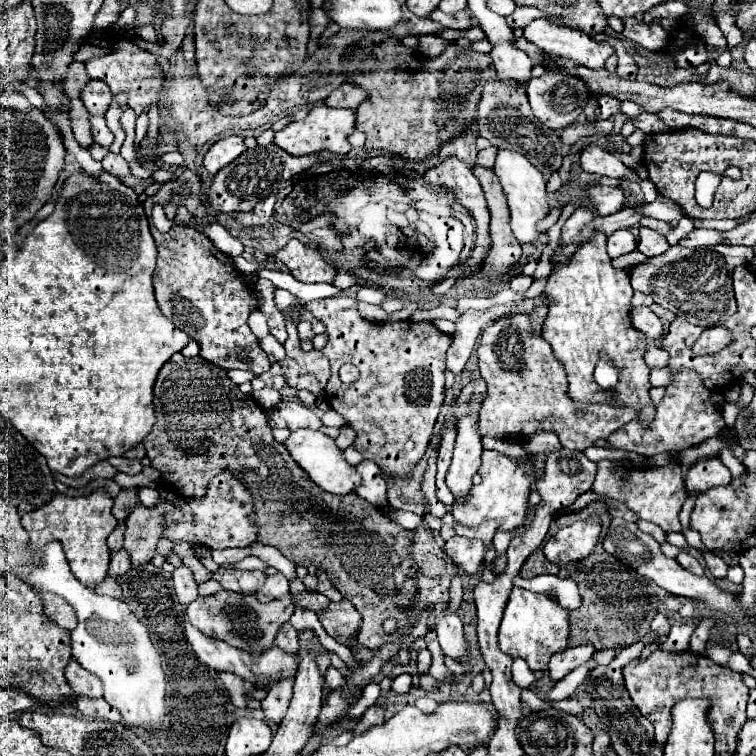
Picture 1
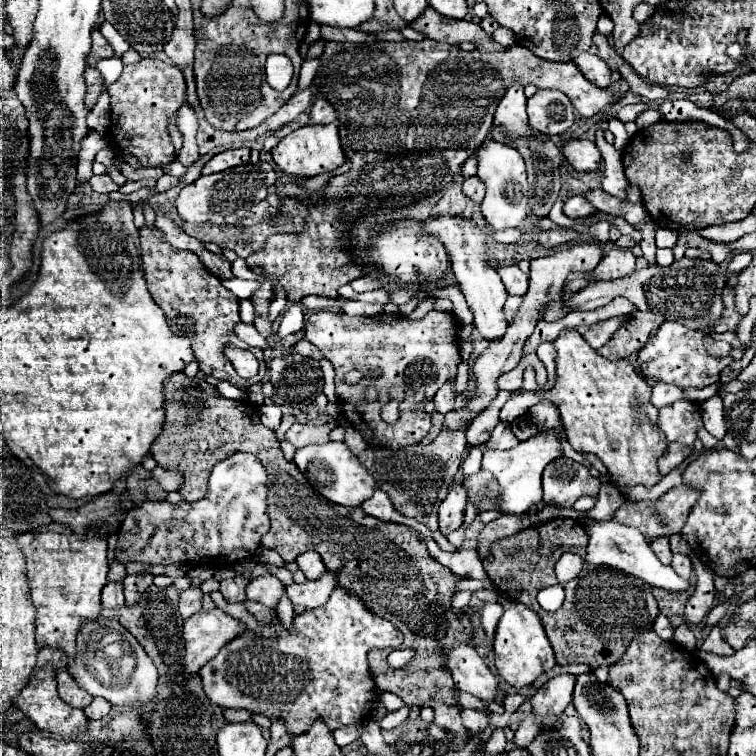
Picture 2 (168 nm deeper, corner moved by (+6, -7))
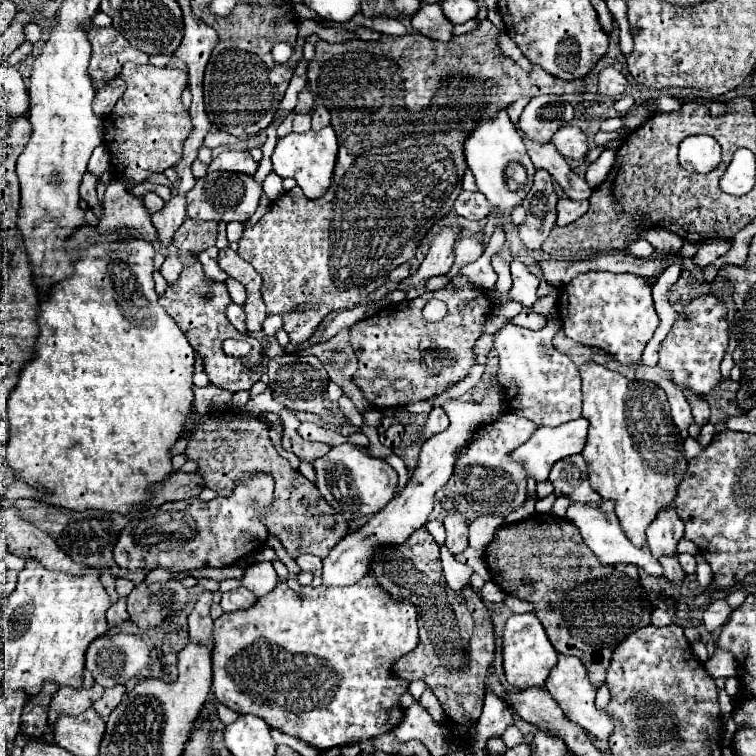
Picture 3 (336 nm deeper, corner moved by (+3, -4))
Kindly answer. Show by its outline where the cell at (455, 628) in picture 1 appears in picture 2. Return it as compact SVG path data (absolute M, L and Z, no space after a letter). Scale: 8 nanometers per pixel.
M455 644L449 652L447 668L459 690L469 692L483 702L495 702L497 696L505 696L499 688L499 678L495 678L471 644Z

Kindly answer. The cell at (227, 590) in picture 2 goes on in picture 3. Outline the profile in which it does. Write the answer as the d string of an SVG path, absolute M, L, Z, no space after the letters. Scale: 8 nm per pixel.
M238 587L238 589L232 589L232 591L228 591L228 593L222 595L220 607L228 613L228 611L238 611L238 609L248 609L254 603L256 603L256 595L252 595L244 587Z

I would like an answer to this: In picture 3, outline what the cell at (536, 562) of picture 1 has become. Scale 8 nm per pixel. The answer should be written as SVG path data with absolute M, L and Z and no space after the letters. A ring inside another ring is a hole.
M534 513L532 517L528 517L520 523L504 525L494 533L494 539L490 541L490 545L484 551L484 557L486 557L488 569L490 569L490 577L496 581L496 585L506 595L512 595L516 599L522 599L522 601L528 601L534 605L534 613L540 619L540 623L544 625L554 649L558 653L572 653L572 657L578 657L586 665L588 675L590 675L592 683L596 683L596 687L600 687L600 683L606 681L606 669L610 665L614 649L630 633L650 625L650 615L654 611L654 605L650 603L650 599L646 597L646 593L640 585L638 567L622 565L622 563L620 565L600 565L596 555L588 549L588 545L580 537L578 527L564 517L556 517L554 513L546 513L546 515ZM572 563L580 565L578 573L572 573L568 569L568 567L572 567ZM524 579L528 579L530 583L526 585Z

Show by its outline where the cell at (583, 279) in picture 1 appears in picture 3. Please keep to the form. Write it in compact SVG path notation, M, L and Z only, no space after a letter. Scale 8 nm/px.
M586 361L578 365L582 377L582 417L590 421L588 441L582 457L588 465L590 481L604 499L614 499L614 513L632 543L646 543L646 527L662 507L676 497L676 487L684 477L688 461L684 459L680 429L672 423L666 393L654 383L638 383L604 365Z

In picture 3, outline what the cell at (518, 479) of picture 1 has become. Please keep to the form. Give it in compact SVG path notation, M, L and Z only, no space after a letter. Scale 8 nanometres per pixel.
M584 417L562 423L560 427L538 427L538 431L518 449L514 449L510 453L510 461L518 461L522 463L524 471L528 477L534 477L536 483L544 483L548 479L548 473L552 469L552 465L568 455L580 453L584 449L586 443L586 435L588 435L588 421Z

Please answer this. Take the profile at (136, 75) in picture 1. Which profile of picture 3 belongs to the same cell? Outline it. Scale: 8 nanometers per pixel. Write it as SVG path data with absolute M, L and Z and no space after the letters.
M126 63L122 67L120 77L126 81L126 93L118 99L112 113L104 119L104 145L110 151L110 161L120 177L130 179L130 187L148 177L148 173L162 173L168 167L174 167L182 157L182 143L190 133L188 111L182 107L180 95L188 85L188 75L180 67L154 67L154 65L138 65Z

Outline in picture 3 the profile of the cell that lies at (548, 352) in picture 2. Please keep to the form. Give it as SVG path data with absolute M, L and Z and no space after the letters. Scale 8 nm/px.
M590 271L574 277L560 291L558 315L562 315L566 337L588 347L604 349L624 365L640 363L644 345L660 325L652 303L652 289L646 285L644 277L634 273Z

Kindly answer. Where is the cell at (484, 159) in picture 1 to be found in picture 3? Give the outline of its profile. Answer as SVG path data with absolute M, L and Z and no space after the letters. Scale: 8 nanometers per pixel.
M460 191L458 199L454 201L454 211L470 221L478 221L492 213L480 191Z

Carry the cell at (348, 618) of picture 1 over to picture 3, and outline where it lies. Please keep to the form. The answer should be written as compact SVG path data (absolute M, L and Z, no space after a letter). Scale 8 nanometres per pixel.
M366 575L364 579L360 579L356 585L348 585L348 587L304 587L300 595L296 595L286 583L278 583L276 589L272 591L272 595L260 597L250 609L240 609L240 611L232 611L232 613L222 613L216 621L214 621L214 651L212 651L212 691L214 697L226 705L228 709L234 709L238 713L250 713L250 715L258 715L260 719L264 719L270 727L280 729L286 735L298 737L306 743L310 743L312 747L324 751L324 749L332 749L338 745L346 745L346 743L360 743L366 739L374 739L376 735L388 733L392 731L404 711L398 705L400 695L408 689L408 683L404 683L402 679L398 679L392 673L392 663L410 653L414 647L418 645L418 627L416 627L416 609L412 603L408 601L392 601L390 595L386 591L382 591L378 587L378 583Z

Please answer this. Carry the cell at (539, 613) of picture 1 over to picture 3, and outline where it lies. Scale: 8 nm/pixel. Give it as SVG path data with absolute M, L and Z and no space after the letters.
M522 613L522 615L512 615L506 625L504 625L504 645L502 645L502 657L504 657L504 675L510 685L516 689L526 689L526 687L540 687L550 669L556 665L556 651L552 643L546 637L546 631L542 623L536 619L534 613Z

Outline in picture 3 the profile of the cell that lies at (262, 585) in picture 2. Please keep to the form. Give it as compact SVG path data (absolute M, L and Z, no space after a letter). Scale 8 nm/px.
M268 561L250 565L242 577L242 585L248 591L252 591L256 597L268 595L276 587L276 583L278 583L278 575L276 575L272 563L268 563Z

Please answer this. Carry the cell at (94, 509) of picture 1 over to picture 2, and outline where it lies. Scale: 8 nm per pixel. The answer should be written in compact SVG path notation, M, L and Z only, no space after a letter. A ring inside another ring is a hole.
M59 524L49 526L45 534L19 534L17 544L27 562L29 594L37 610L35 640L39 648L59 648L69 658L75 654L75 638L81 622L97 620L101 612L101 590L107 584L107 540L97 536L79 538ZM51 530L59 532L53 534Z

